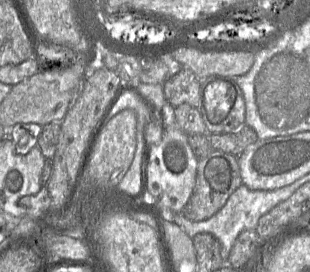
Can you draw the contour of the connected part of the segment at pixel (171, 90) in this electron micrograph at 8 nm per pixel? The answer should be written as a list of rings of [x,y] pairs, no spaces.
[[[183,68],[164,82],[163,92],[167,102],[174,108],[181,104],[197,108],[200,100],[200,82],[192,71]]]

